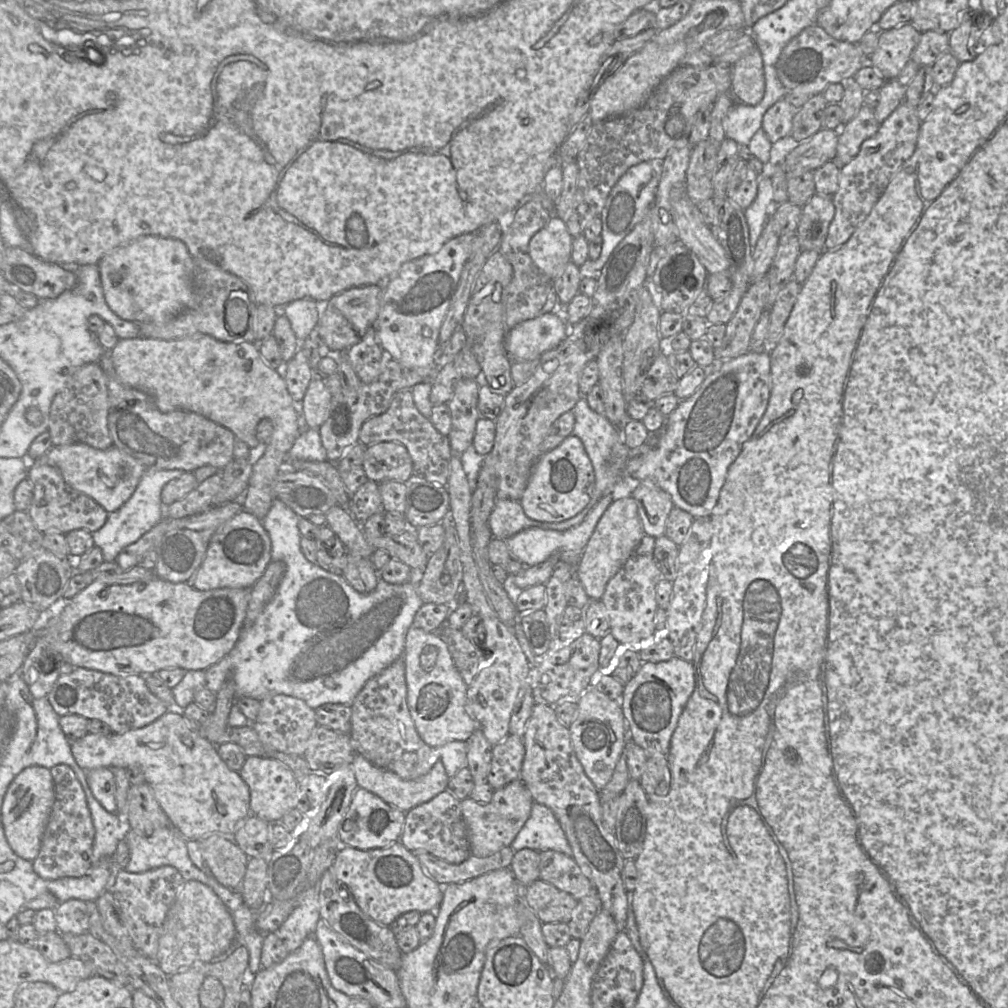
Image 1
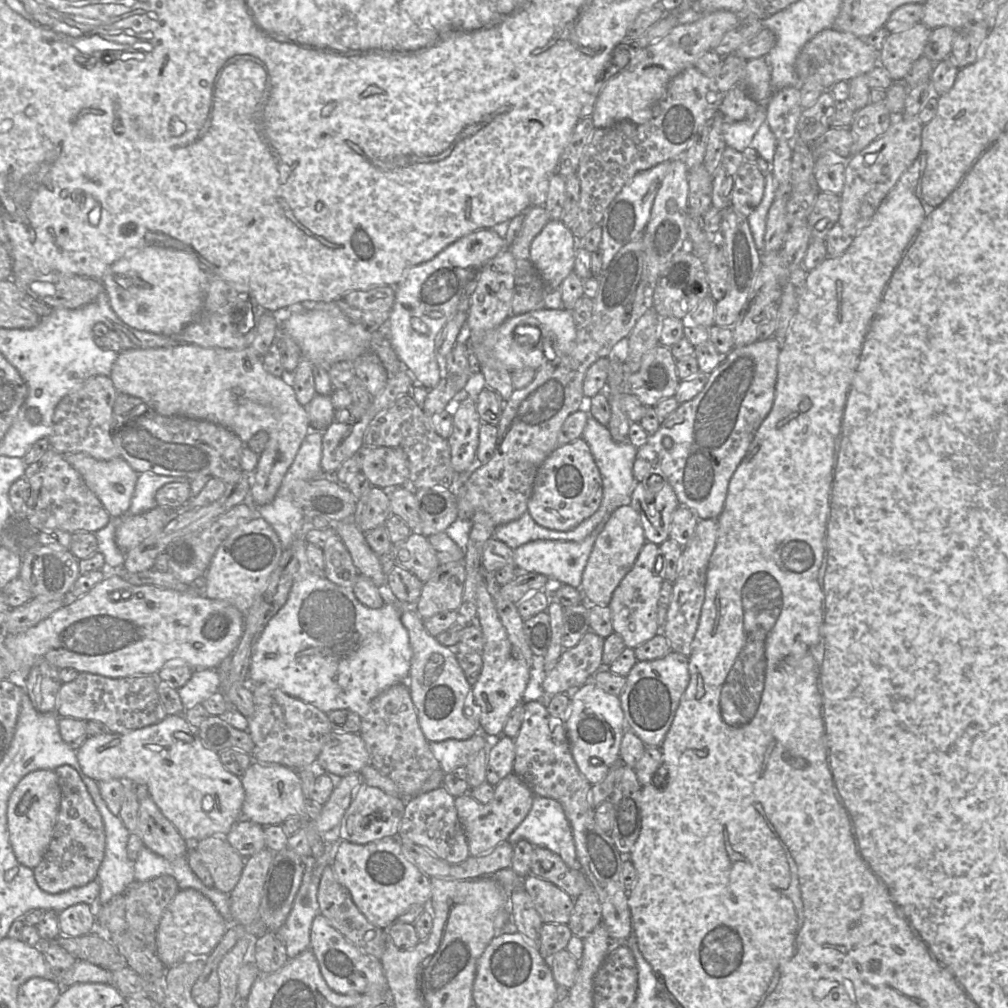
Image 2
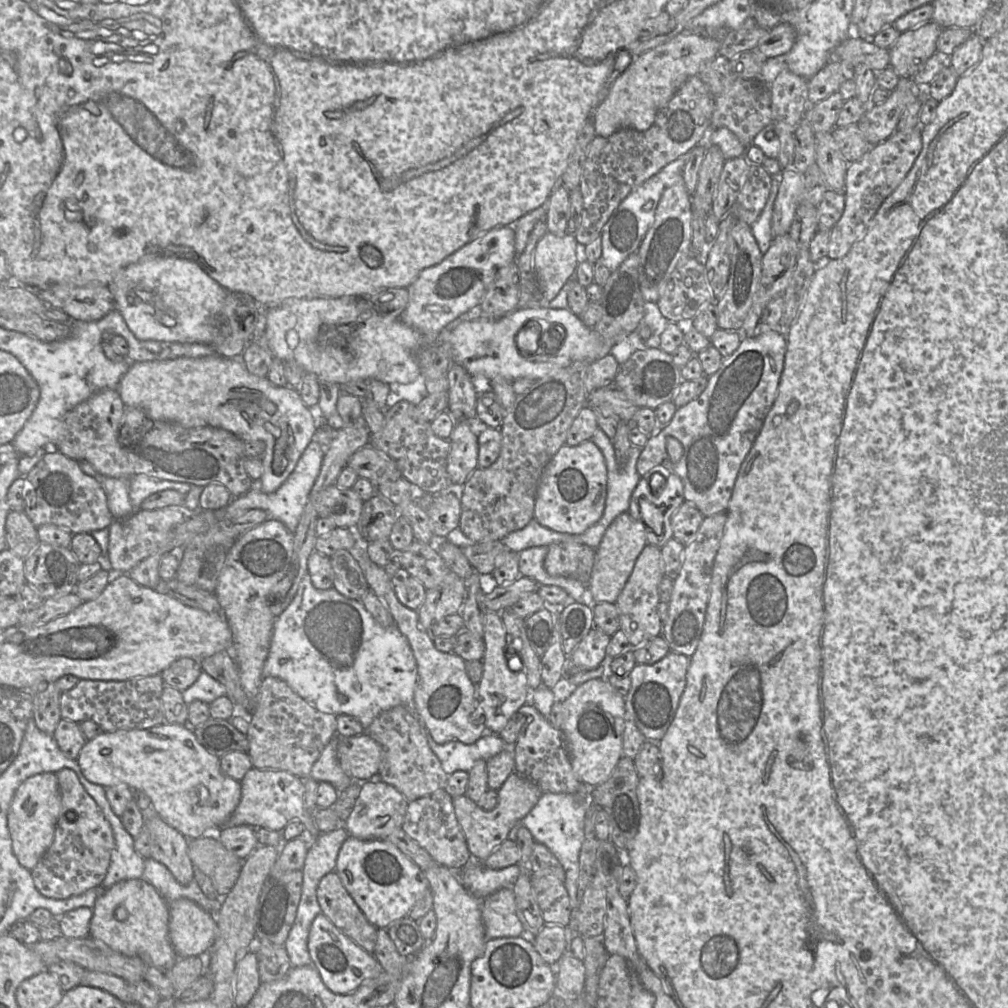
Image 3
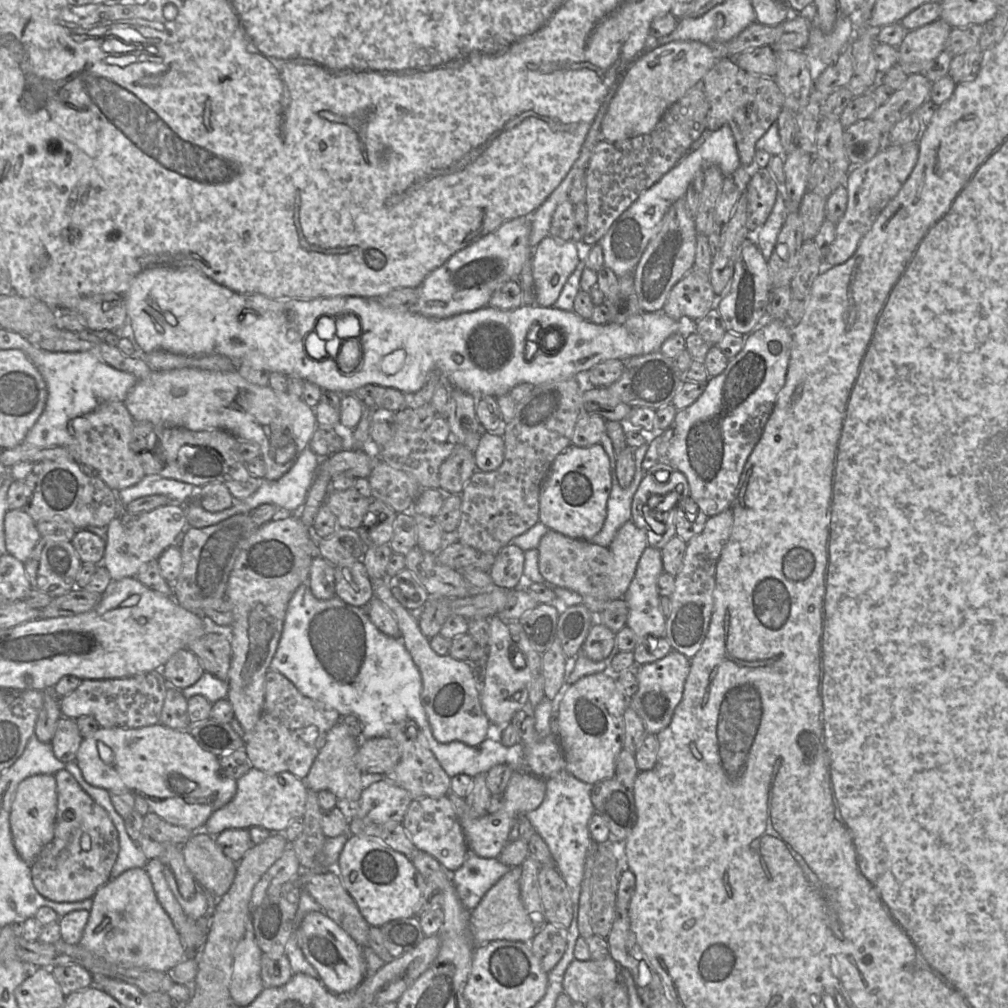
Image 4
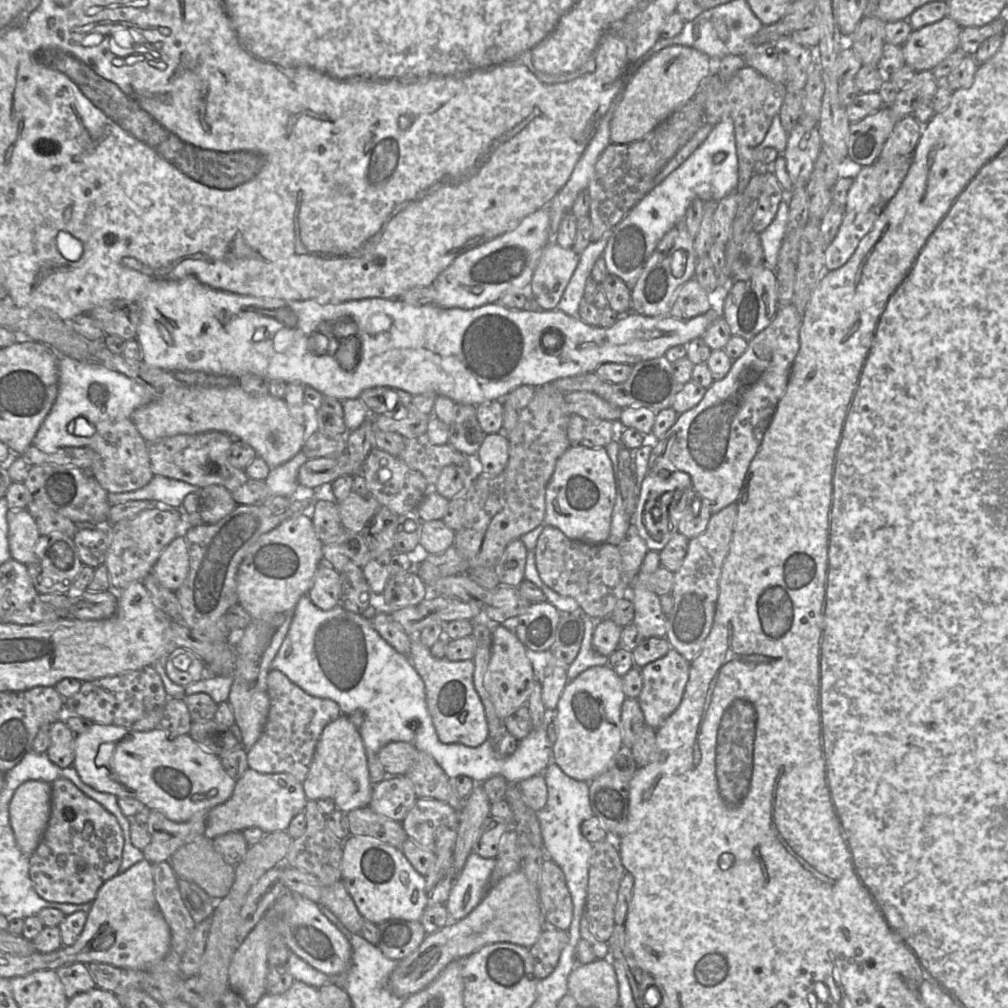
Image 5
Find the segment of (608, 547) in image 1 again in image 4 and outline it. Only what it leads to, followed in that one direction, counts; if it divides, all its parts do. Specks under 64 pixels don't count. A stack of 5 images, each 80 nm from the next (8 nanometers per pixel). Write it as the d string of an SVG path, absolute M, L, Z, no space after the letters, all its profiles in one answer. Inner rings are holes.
M633 521L626 522L618 530L609 546L609 577L606 577L606 588L611 600L623 598L647 546L645 532L635 526Z

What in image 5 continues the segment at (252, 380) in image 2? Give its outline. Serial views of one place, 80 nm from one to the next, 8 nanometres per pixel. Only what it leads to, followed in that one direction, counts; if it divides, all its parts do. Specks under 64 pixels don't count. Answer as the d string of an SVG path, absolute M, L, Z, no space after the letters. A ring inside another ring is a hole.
M239 385L183 387L137 408L131 419L148 444L177 434L226 433L249 444L273 469L301 451L305 441L306 407L289 407L285 399L270 394L254 397Z

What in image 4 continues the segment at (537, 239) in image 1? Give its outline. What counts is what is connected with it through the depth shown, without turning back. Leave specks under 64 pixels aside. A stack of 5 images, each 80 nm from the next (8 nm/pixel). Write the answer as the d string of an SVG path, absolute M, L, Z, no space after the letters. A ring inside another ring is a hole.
M548 235L533 249L532 275L536 304L553 307L579 263L578 244L558 241Z

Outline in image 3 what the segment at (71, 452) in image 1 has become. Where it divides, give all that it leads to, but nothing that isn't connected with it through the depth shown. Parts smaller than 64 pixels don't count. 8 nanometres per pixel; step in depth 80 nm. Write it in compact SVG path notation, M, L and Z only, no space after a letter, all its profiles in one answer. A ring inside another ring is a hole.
M79 462L82 471L94 476L101 484L106 496L107 505L113 519L120 519L133 513L133 506L129 499L130 479L111 478L100 475L90 464Z

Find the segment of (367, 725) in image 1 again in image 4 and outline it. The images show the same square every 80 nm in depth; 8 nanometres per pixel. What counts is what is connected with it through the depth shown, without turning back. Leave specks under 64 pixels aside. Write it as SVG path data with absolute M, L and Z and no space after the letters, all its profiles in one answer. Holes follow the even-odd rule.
M401 721L395 724L388 732L388 737L395 740L401 750L399 762L386 774L388 780L407 790L413 800L422 797L442 797L449 793L451 777L438 762L415 721Z

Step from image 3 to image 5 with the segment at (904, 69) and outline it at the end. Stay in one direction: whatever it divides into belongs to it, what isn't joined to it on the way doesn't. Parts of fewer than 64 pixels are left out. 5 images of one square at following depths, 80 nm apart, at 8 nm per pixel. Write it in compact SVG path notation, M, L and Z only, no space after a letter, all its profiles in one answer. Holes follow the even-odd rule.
M950 17L913 30L902 45L906 65L915 72L931 71L959 48L962 27Z

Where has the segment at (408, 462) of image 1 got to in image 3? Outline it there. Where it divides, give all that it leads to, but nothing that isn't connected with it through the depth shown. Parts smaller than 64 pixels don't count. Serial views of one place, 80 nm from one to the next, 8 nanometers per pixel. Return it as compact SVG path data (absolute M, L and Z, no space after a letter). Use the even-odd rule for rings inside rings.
M370 445L356 451L349 458L347 466L352 468L359 477L368 479L375 487L402 477L395 461Z

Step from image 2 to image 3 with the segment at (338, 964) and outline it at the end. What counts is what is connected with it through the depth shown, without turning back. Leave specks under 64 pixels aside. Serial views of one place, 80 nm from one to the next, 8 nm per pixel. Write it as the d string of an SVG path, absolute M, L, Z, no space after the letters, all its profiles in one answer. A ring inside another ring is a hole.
M324 914L312 922L308 936L312 965L318 970L324 985L335 994L349 994L365 980L378 977L383 969L376 958L344 935Z

